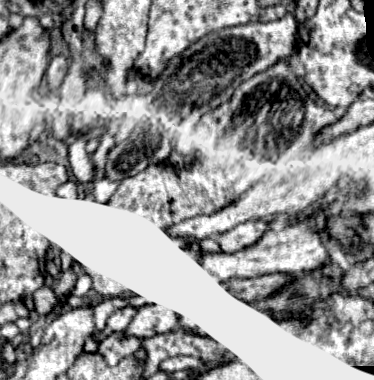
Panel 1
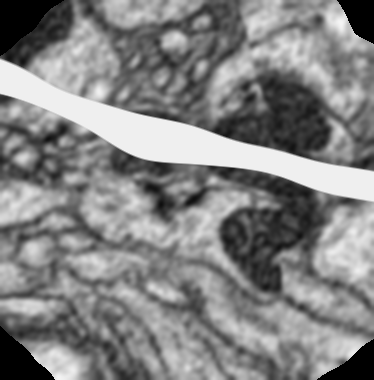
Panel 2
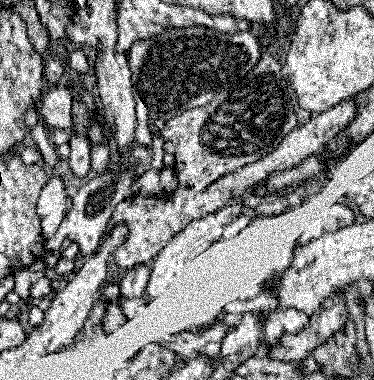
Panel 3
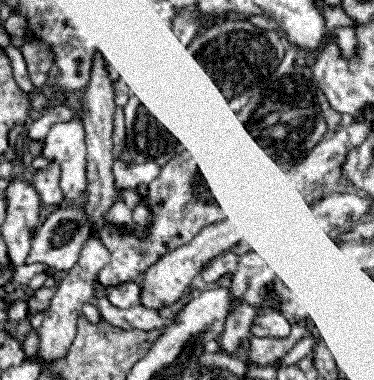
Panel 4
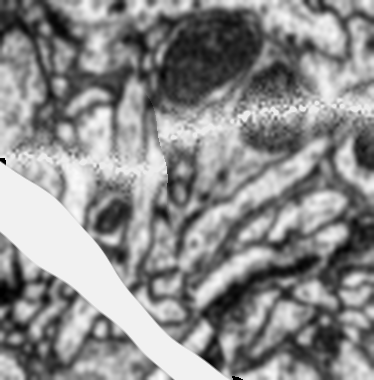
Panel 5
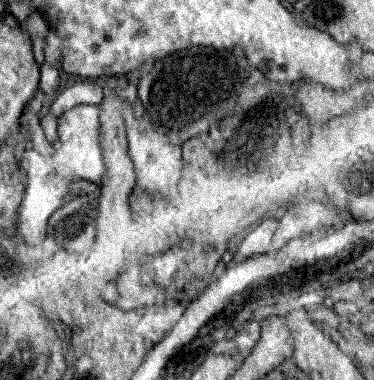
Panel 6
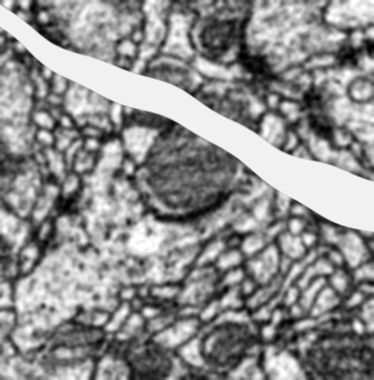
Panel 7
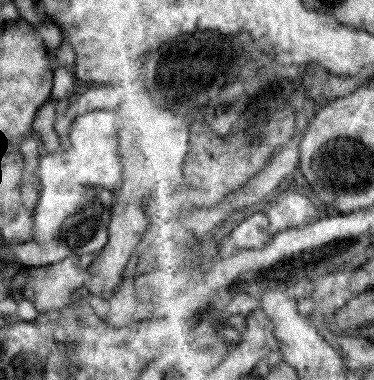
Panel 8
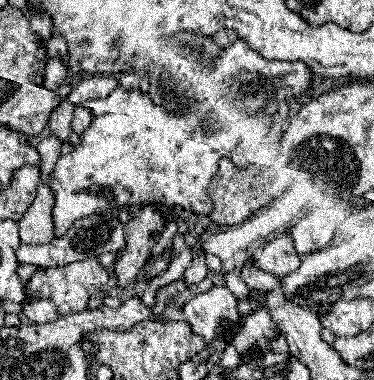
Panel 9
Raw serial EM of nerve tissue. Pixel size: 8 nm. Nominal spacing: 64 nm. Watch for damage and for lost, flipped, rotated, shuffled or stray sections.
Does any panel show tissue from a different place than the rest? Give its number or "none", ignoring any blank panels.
7

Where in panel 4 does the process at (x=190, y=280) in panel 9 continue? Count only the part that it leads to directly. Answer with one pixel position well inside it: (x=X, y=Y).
(x=125, y=296)

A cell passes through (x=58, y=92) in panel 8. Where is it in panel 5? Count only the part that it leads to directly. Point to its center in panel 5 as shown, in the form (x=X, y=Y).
(x=61, y=85)

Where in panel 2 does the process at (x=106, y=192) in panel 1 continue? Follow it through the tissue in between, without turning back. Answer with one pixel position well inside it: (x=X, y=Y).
(x=84, y=162)

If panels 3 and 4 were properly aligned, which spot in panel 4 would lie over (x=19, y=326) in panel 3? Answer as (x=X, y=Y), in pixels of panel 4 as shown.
(x=12, y=346)

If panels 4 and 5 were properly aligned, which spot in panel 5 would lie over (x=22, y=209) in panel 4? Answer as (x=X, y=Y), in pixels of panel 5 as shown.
(x=79, y=181)

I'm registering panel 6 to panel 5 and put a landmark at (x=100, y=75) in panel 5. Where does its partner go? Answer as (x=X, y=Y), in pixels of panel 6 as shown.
(x=84, y=76)

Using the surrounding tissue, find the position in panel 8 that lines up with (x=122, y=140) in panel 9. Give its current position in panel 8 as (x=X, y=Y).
(x=105, y=138)

